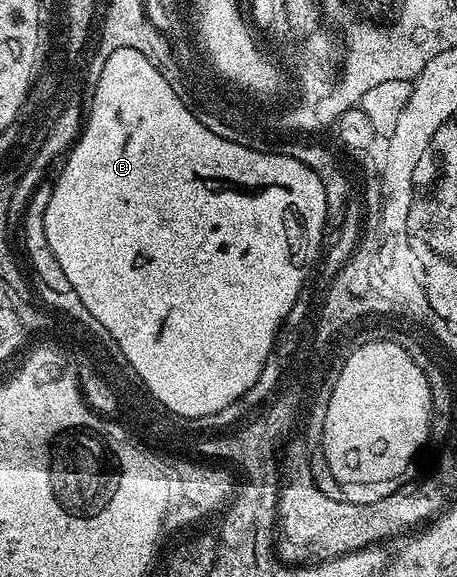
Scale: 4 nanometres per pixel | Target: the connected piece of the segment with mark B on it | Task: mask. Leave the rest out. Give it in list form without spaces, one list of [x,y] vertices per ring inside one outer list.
[[[121,51],[108,60],[106,72],[93,80],[94,96],[91,99],[89,96],[84,126],[65,156],[66,164],[58,179],[53,180],[52,197],[48,209],[44,209],[44,229],[48,245],[52,245],[56,261],[60,261],[60,269],[68,276],[70,289],[80,297],[92,317],[112,333],[128,361],[132,361],[134,367],[142,371],[146,383],[154,387],[154,395],[158,395],[162,403],[170,403],[174,411],[182,411],[182,415],[206,415],[206,411],[230,403],[238,391],[246,391],[246,387],[254,383],[258,367],[262,367],[269,356],[272,336],[286,322],[287,312],[306,287],[306,278],[314,267],[314,258],[322,243],[322,230],[326,227],[328,198],[320,177],[316,177],[308,165],[286,155],[245,148],[210,132],[186,107],[173,86],[164,86],[162,78],[154,76],[153,68],[132,52]]]

